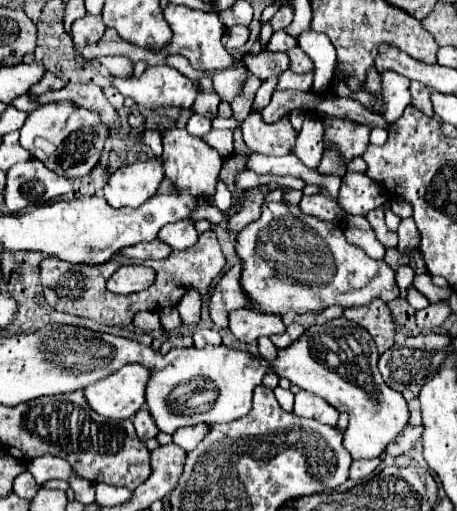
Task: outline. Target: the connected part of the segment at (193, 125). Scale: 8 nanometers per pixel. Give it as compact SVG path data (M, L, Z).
M194 113L185 128L189 134L202 138L212 130L212 121L205 116Z

